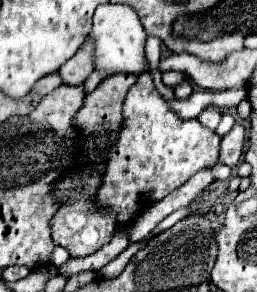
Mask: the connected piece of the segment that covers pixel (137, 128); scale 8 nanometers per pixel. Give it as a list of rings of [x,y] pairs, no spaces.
[[[143,72],[125,96],[123,126],[117,142],[105,158],[105,174],[97,190],[97,206],[101,210],[113,210],[117,216],[117,228],[127,228],[143,208],[163,200],[195,172],[217,164],[221,138],[211,130],[217,128],[221,114],[223,112],[217,108],[205,108],[197,116],[199,120],[181,120],[157,92],[153,74]]]

